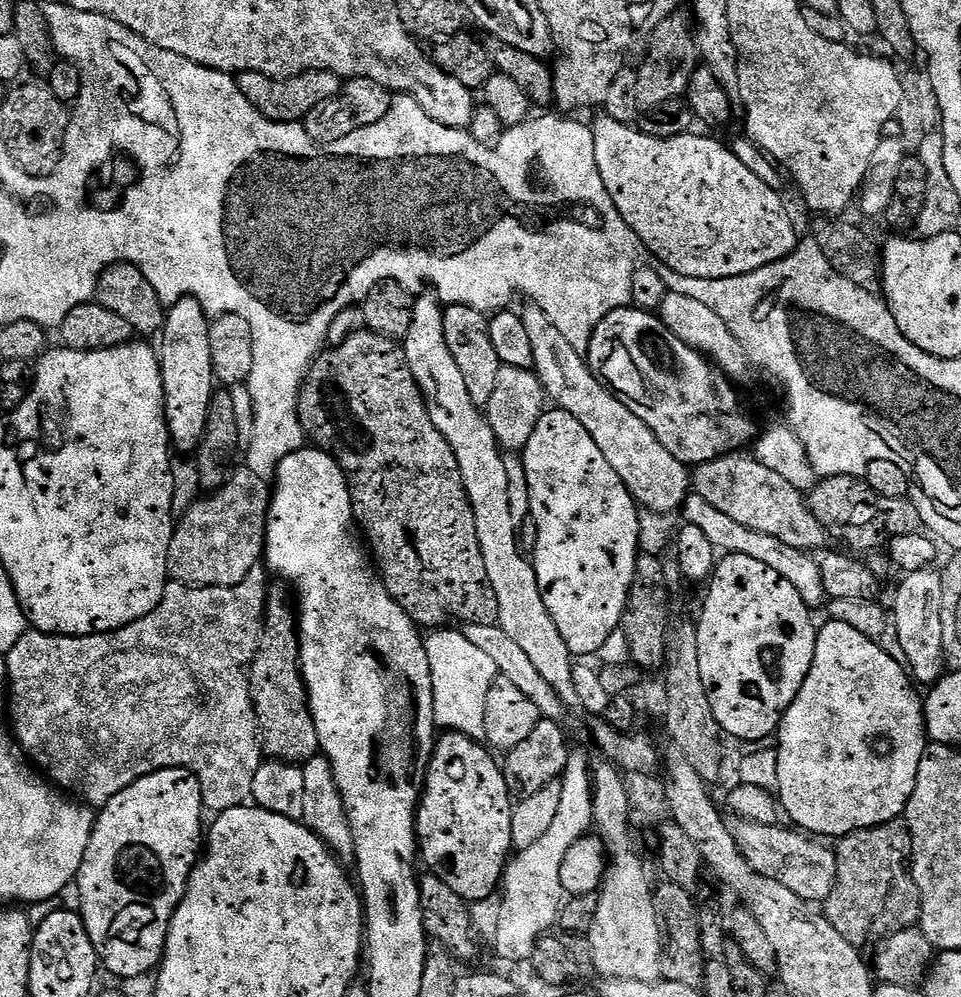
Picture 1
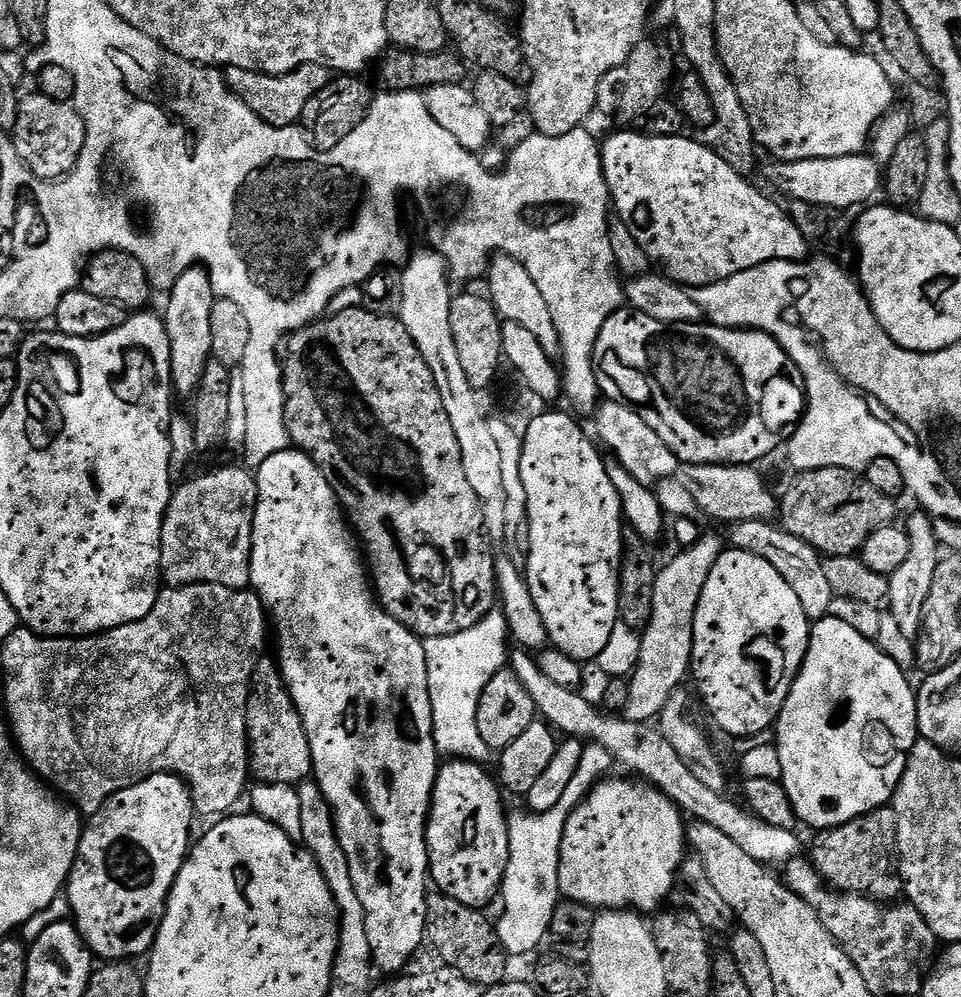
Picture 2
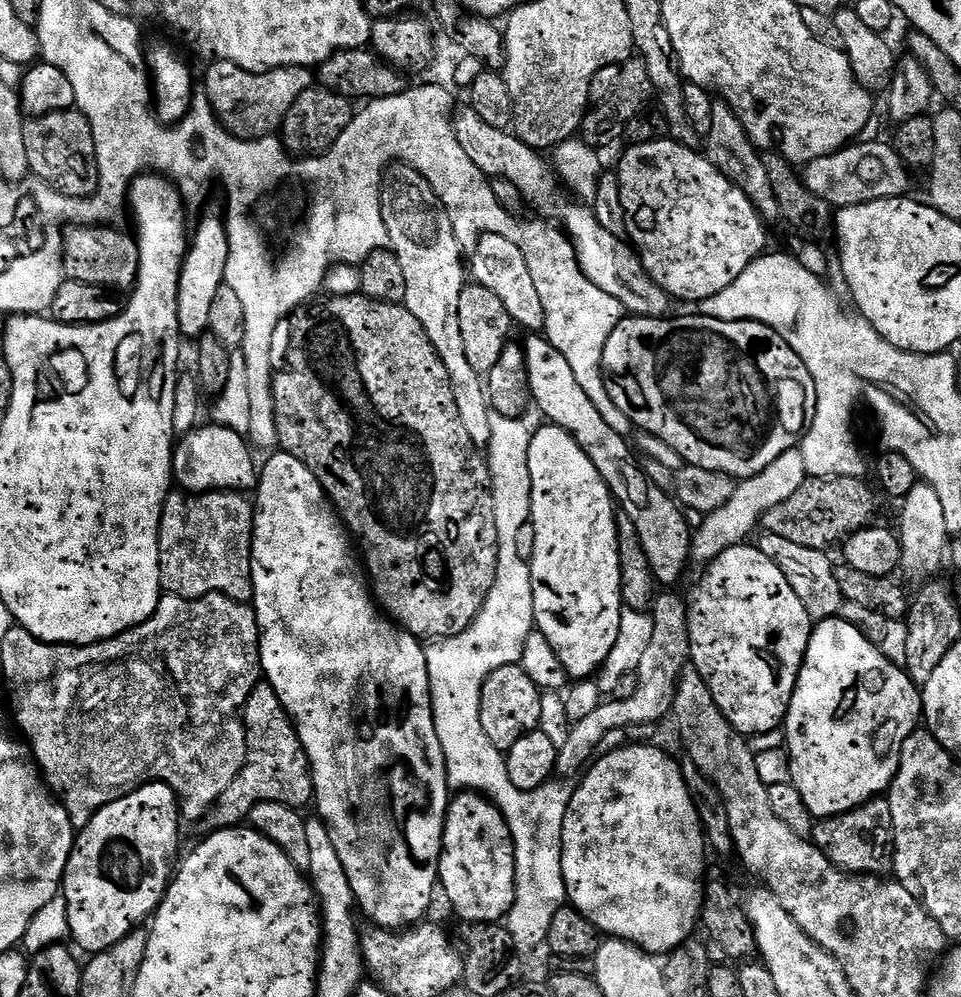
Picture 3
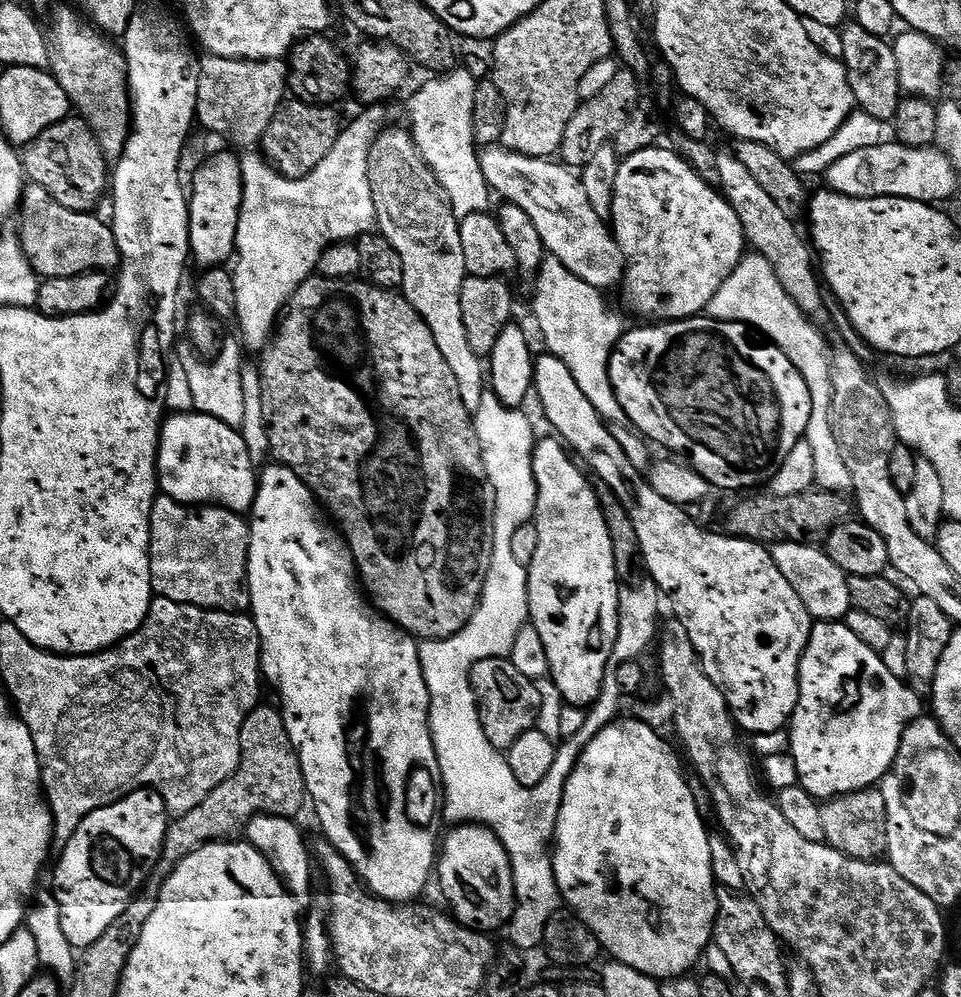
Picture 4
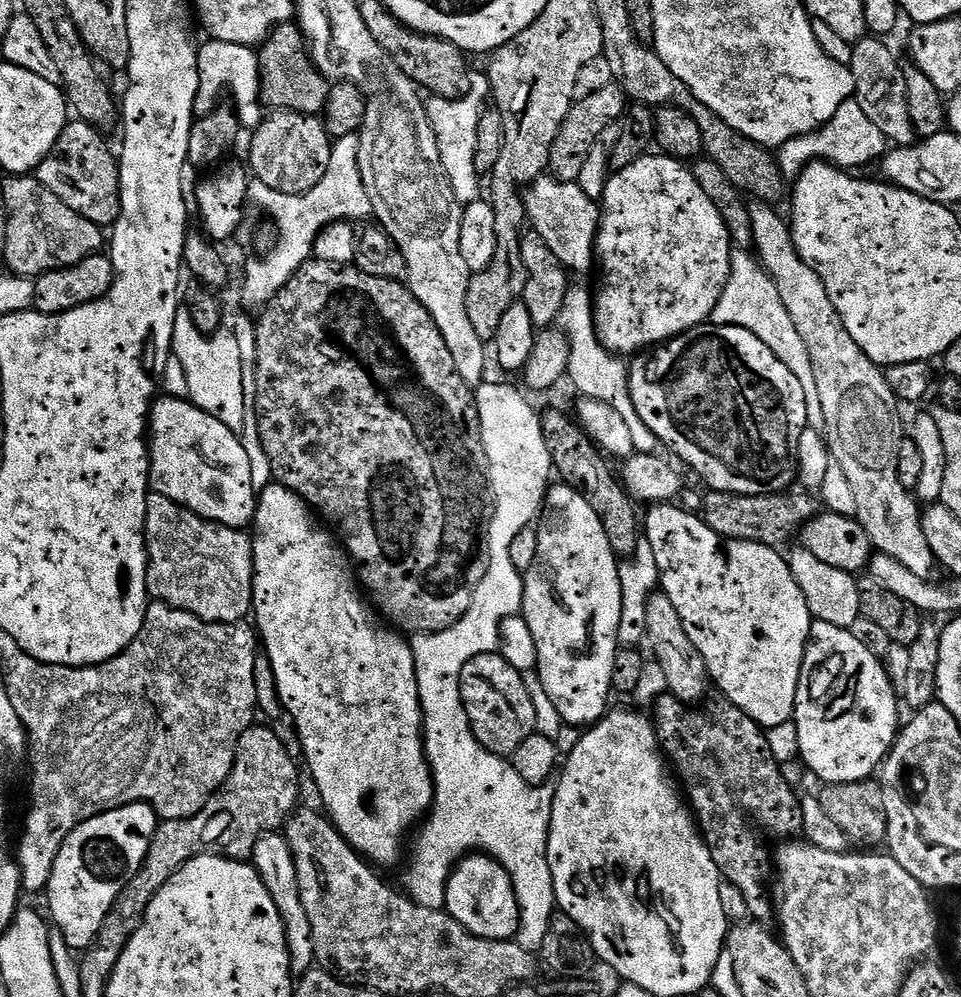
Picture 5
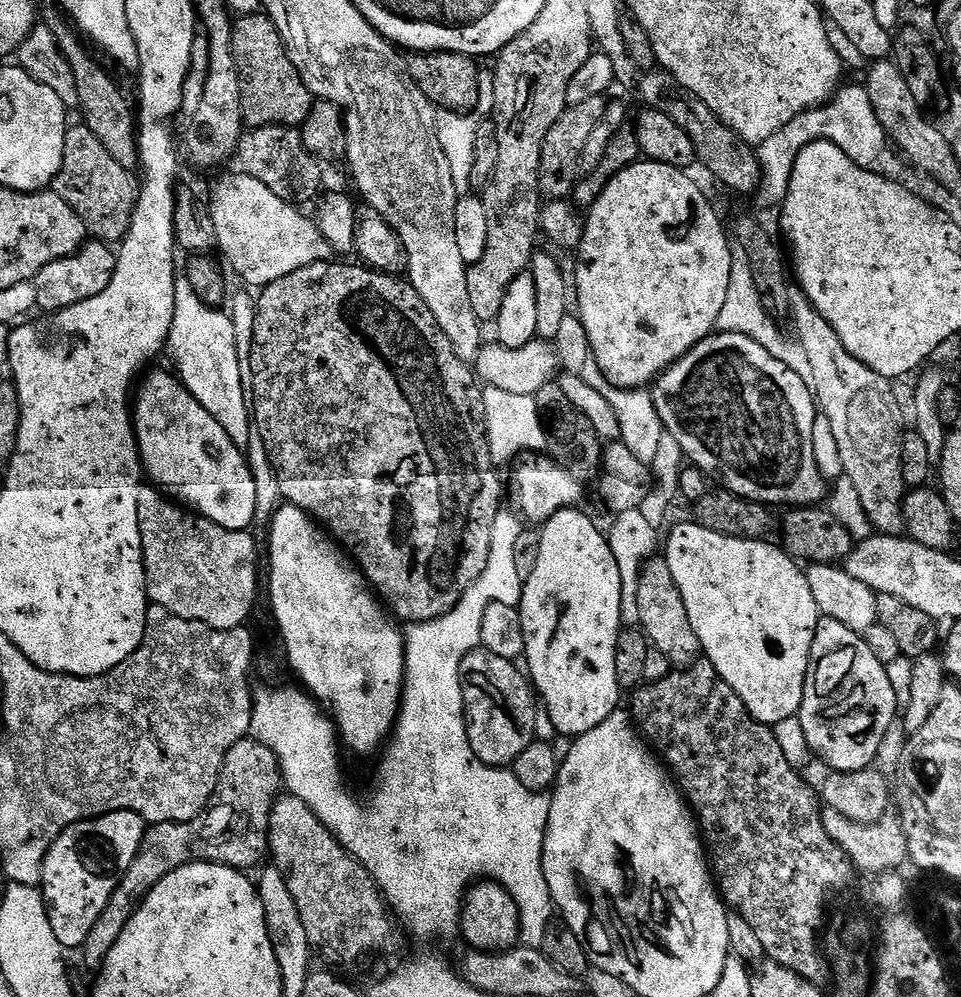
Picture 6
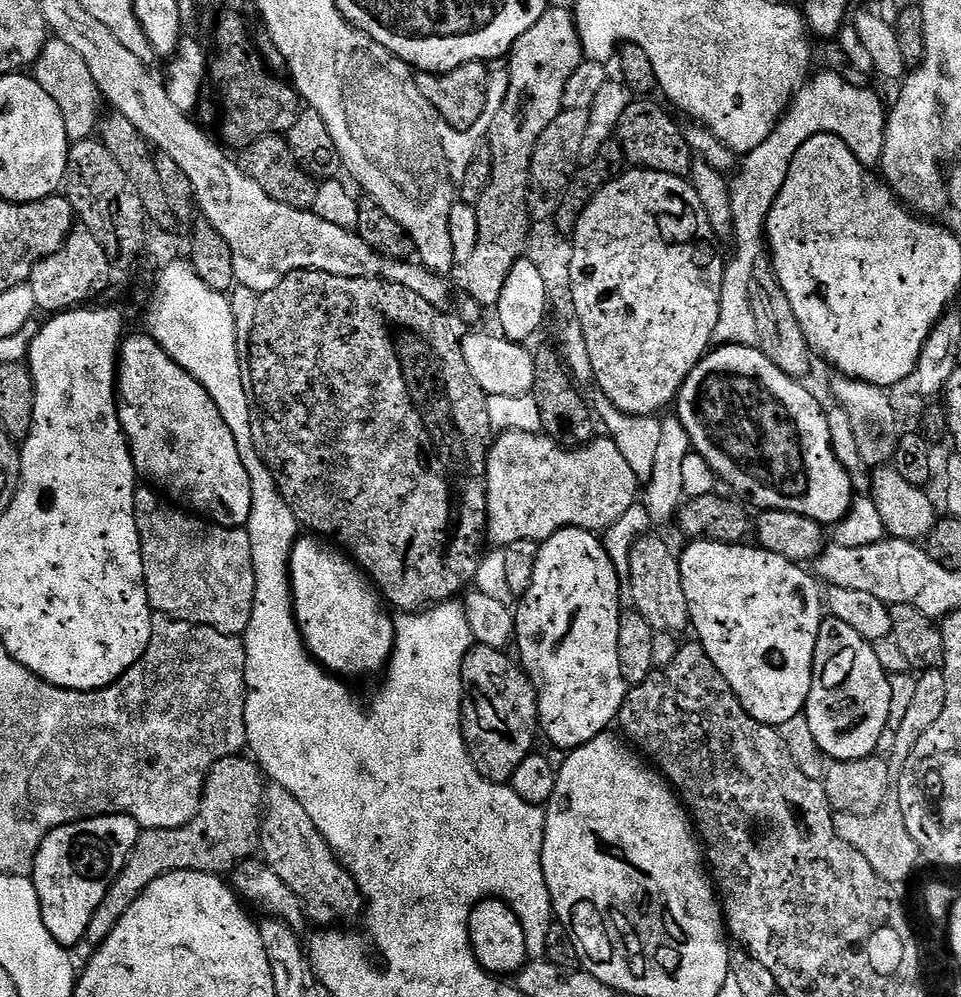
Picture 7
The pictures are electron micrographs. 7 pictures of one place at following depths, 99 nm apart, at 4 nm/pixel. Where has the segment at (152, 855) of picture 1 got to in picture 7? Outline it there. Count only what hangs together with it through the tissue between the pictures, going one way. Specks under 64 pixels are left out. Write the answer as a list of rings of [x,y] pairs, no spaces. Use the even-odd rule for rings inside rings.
[[[92,816],[88,820],[79,820],[55,828],[42,842],[30,879],[38,890],[38,902],[42,906],[42,922],[46,922],[46,930],[50,930],[54,942],[72,950],[79,940],[83,941],[87,937],[90,918],[94,918],[94,910],[98,910],[102,898],[106,898],[106,890],[116,875],[124,869],[124,864],[134,850],[141,831],[140,825],[132,816]]]

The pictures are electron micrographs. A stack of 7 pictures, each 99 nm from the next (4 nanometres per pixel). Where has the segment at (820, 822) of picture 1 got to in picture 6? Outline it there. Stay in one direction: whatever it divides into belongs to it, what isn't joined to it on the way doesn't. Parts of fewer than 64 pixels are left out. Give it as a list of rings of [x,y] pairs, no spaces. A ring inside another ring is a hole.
[[[821,619],[814,634],[814,646],[810,650],[808,677],[798,715],[802,730],[806,732],[806,742],[819,759],[821,756],[829,764],[832,772],[853,772],[871,768],[877,763],[876,755],[892,728],[892,719],[895,716],[897,719],[898,701],[893,686],[890,686],[885,664],[874,658],[861,633],[842,626],[842,622]]]

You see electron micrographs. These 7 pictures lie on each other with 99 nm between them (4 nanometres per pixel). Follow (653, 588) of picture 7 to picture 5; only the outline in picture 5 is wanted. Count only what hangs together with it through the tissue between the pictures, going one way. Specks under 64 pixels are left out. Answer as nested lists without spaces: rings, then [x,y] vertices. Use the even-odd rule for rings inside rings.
[[[662,590],[653,592],[646,606],[646,644],[647,647],[652,647],[651,655],[666,674],[668,692],[686,705],[699,705],[699,700],[710,689],[708,667],[702,654],[698,654],[698,646],[690,642],[690,634],[686,634],[686,626],[682,626],[682,617],[678,615],[674,602],[670,602],[670,598]]]

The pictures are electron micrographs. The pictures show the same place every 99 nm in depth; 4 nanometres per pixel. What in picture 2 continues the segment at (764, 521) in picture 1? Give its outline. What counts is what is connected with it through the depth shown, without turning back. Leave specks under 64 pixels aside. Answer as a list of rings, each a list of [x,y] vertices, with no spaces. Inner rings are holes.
[[[684,464],[678,479],[690,490],[703,515],[705,512],[712,520],[735,526],[743,520],[771,521],[777,515],[778,496],[768,489],[767,482],[756,471],[755,467],[743,464]]]

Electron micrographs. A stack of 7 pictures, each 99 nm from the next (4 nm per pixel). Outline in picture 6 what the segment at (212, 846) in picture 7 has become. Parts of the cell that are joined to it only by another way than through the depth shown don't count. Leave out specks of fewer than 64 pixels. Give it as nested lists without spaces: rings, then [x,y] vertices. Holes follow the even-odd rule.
[[[251,738],[238,741],[230,754],[226,754],[214,794],[198,818],[185,824],[153,824],[145,831],[138,854],[134,862],[130,862],[130,870],[126,870],[114,894],[110,894],[106,910],[98,914],[98,922],[94,922],[90,934],[86,934],[82,949],[85,966],[99,970],[104,965],[106,954],[114,950],[114,942],[118,942],[122,930],[126,930],[126,922],[130,922],[141,900],[162,882],[162,878],[166,878],[166,874],[187,864],[259,869],[269,855],[270,810],[281,792],[280,767],[274,752]]]

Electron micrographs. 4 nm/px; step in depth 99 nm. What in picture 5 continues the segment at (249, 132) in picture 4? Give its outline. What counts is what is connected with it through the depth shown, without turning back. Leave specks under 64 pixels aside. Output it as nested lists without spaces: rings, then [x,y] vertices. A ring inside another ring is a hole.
[[[208,38],[198,48],[198,78],[200,79],[200,96],[220,96],[227,90],[232,95],[231,103],[237,119],[240,121],[241,129],[255,130],[264,121],[266,115],[265,105],[260,98],[260,57],[255,47],[246,44],[235,44],[234,42],[218,42]]]

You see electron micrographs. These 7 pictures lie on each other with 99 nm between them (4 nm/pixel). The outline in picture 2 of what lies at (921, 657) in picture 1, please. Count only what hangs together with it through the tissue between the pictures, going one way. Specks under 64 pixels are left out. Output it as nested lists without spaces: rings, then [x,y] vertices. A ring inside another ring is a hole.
[[[916,510],[909,518],[906,531],[910,538],[910,555],[906,562],[902,562],[902,566],[898,566],[898,570],[894,570],[888,581],[892,603],[890,612],[898,622],[902,634],[908,640],[915,641],[924,627],[924,607],[926,598],[930,598],[930,586],[934,586],[934,570],[942,559],[942,545],[936,535],[936,525],[932,517],[923,510]]]

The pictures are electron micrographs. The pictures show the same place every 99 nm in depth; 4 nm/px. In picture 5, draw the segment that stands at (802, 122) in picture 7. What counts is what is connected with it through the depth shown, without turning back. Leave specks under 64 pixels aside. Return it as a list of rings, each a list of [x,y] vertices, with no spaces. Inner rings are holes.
[[[853,98],[842,102],[842,106],[838,106],[838,114],[834,114],[834,118],[830,118],[830,122],[826,122],[818,130],[795,136],[790,142],[783,144],[775,153],[775,158],[780,163],[781,170],[795,178],[808,164],[813,164],[816,160],[824,160],[836,168],[857,170],[856,168],[870,163],[871,160],[879,161],[889,148],[889,142],[882,130],[878,130],[878,126],[874,126],[874,122],[866,118],[862,106],[858,106]],[[733,251],[728,281],[722,290],[722,298],[718,298],[718,306],[714,306],[711,323],[745,328],[750,330],[750,334],[762,338],[762,342],[766,342],[766,346],[770,346],[770,350],[774,350],[776,357],[787,366],[790,374],[802,382],[809,425],[823,425],[822,401],[818,399],[818,382],[814,378],[810,354],[798,330],[794,330],[794,322],[790,314],[786,314],[786,306],[782,306],[782,298],[778,298],[774,282],[751,251]]]

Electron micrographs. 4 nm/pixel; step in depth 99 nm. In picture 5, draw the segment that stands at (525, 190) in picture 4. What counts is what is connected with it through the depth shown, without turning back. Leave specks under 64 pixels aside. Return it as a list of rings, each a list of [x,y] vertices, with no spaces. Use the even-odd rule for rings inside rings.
[[[545,174],[527,185],[524,210],[530,228],[542,236],[569,273],[588,272],[596,260],[596,236],[600,233],[601,205],[582,194],[579,183]]]

